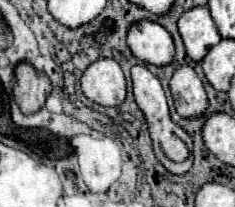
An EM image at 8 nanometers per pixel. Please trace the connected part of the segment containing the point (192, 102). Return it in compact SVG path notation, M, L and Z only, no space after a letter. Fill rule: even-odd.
M189 66L177 68L169 82L169 88L171 88L175 110L181 118L195 120L207 110L207 106L209 106L207 92L193 68L189 68Z

